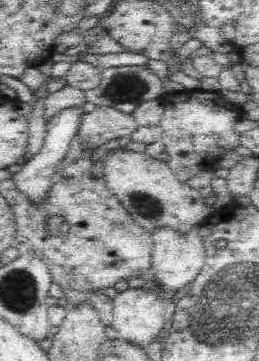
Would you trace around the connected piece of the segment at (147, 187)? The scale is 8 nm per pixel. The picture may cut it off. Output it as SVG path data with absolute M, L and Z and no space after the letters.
M115 147L107 149L101 160L102 178L107 190L117 197L133 220L150 233L165 225L184 233L197 223L203 223L216 209L207 207L200 191L192 189L185 182L179 182L166 162L157 160L147 153Z

